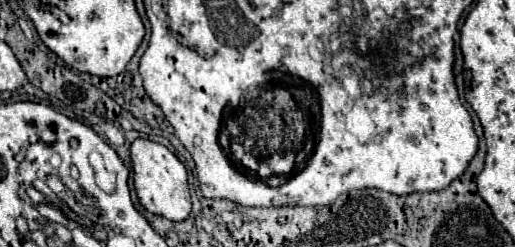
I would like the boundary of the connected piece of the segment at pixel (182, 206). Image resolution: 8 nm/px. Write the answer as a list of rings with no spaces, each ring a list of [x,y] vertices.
[[[136,139],[130,145],[130,157],[134,167],[134,187],[142,207],[154,215],[162,215],[172,221],[184,221],[190,215],[190,189],[184,163],[164,145],[148,139]]]

